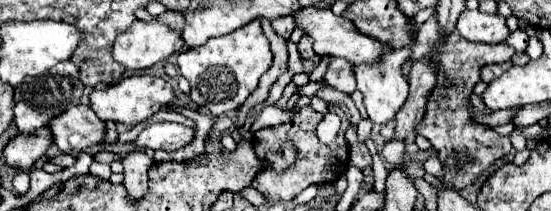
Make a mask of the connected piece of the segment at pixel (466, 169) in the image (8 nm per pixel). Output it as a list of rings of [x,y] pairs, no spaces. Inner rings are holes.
[[[455,30],[443,46],[439,46],[439,62],[437,62],[437,86],[429,96],[427,112],[421,124],[417,126],[417,134],[431,140],[433,148],[443,162],[443,178],[441,184],[449,190],[463,190],[471,186],[491,164],[509,156],[511,138],[493,132],[491,128],[481,128],[481,124],[473,124],[469,120],[469,96],[473,86],[479,82],[479,72],[485,64],[501,64],[507,62],[515,54],[515,48],[507,42],[501,44],[475,44]]]

